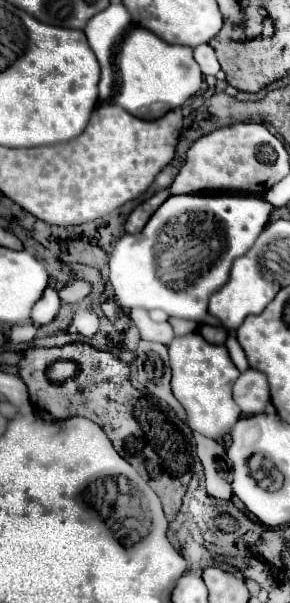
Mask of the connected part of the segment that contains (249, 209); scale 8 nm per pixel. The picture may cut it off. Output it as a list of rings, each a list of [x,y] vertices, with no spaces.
[[[184,194],[168,198],[150,218],[146,228],[138,234],[124,234],[114,242],[110,254],[110,282],[114,286],[114,300],[124,308],[160,308],[168,316],[186,320],[206,320],[208,298],[224,286],[228,280],[234,258],[244,256],[258,234],[270,220],[274,206],[264,198],[244,198],[244,196],[200,196]]]

